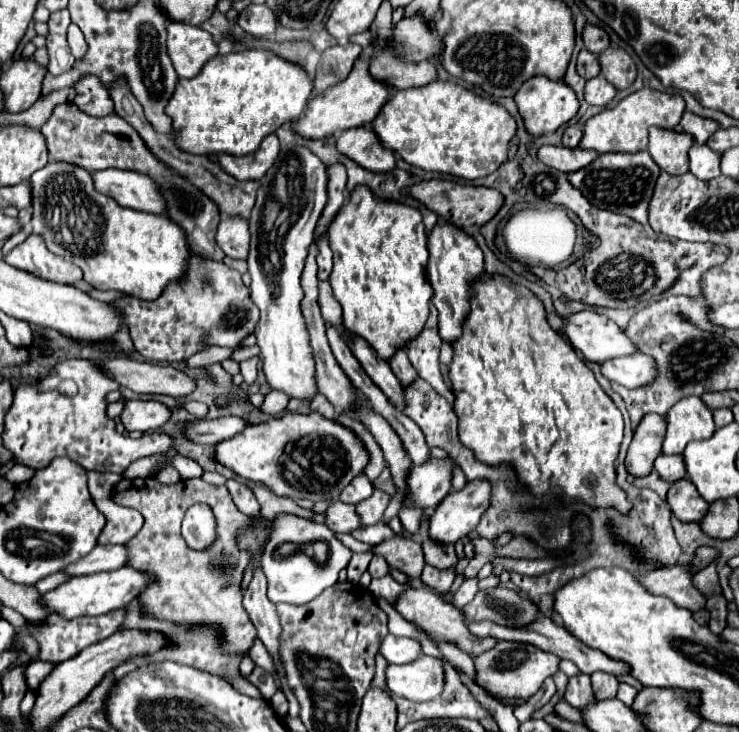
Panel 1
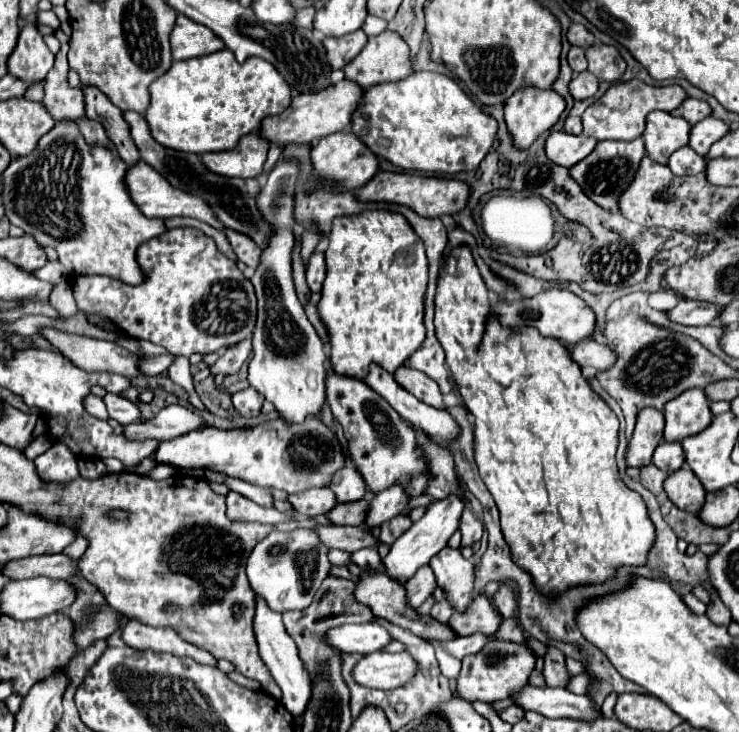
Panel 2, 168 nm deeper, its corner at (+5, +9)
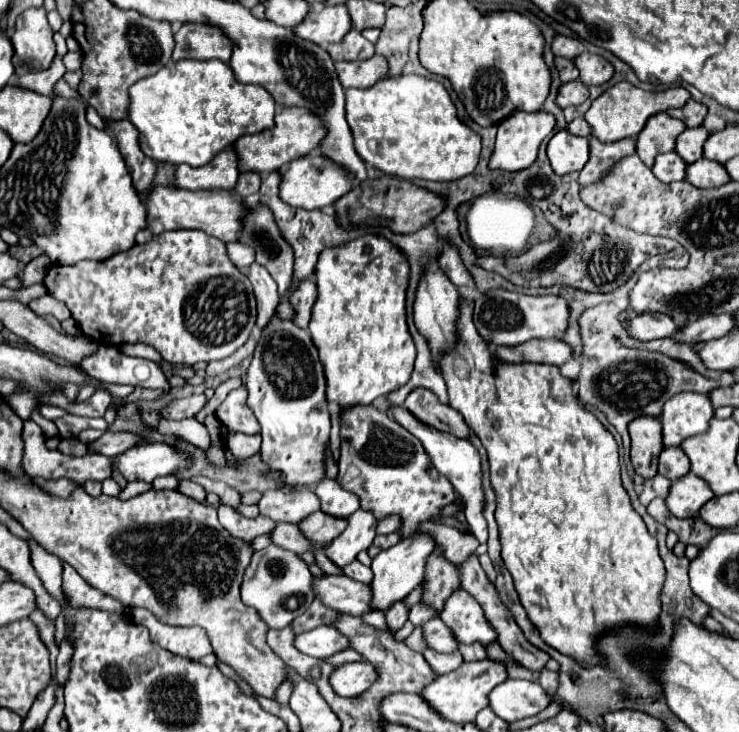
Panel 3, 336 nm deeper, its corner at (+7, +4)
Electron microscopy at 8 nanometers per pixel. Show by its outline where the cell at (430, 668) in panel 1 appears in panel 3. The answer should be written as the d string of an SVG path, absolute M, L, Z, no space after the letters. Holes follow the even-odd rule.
M367 660L343 664L331 674L331 686L339 696L359 696L377 682L379 674Z

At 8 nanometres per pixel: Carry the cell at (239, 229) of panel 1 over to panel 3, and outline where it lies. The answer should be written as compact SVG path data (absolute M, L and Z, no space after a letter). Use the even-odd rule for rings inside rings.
M253 262L247 268L247 278L253 284L255 290L255 298L257 298L257 324L263 328L265 322L269 322L269 318L273 316L273 310L277 308L279 302L279 294L277 294L277 284L273 282L271 274L265 270L265 266L259 266L257 262Z

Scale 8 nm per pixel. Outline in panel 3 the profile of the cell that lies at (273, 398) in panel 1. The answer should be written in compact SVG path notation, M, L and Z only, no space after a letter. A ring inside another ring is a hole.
M243 386L237 390L231 390L225 402L217 408L217 418L229 430L243 432L243 434L255 434L259 432L259 422L255 414L249 410L245 398L247 398L247 390Z

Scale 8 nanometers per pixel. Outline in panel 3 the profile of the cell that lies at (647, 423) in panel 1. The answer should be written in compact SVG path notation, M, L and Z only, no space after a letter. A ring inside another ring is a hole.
M653 416L635 418L629 424L629 434L631 434L631 464L635 472L643 478L653 478L657 474L657 458L663 450L661 420Z

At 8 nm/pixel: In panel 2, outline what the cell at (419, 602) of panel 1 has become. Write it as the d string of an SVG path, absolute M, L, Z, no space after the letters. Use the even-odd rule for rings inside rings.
M361 573L357 585L355 585L355 599L363 605L367 605L375 617L379 619L385 619L389 623L395 623L423 639L439 639L439 641L447 641L447 639L455 639L455 633L449 629L449 625L441 625L437 623L435 619L431 617L417 617L415 615L415 609L411 609L407 603L405 603L405 587L399 585L399 581L391 581L387 575L379 573Z

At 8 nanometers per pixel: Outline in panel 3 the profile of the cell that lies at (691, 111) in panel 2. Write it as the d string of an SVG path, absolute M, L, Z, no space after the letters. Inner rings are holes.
M691 98L685 106L681 106L677 110L669 110L667 114L673 116L673 118L677 118L677 120L681 120L687 128L697 128L697 126L703 124L703 118L707 114L707 108Z

